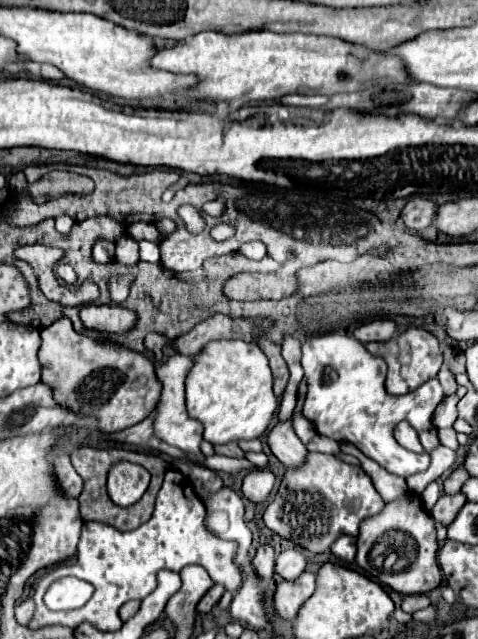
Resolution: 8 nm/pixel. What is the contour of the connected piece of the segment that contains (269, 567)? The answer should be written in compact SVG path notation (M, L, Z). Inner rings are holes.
M260 545L254 555L254 567L262 579L272 579L274 575L274 563L276 563L276 551L272 545Z

